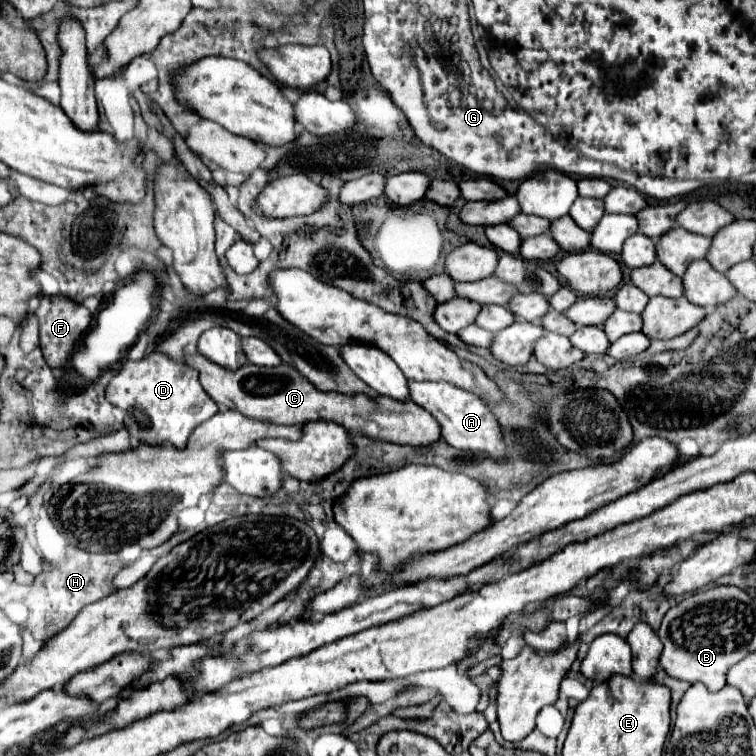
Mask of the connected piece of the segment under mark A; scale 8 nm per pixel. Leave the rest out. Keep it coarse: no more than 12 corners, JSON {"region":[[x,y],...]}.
{"region":[[408,381],[456,449],[504,455],[500,425],[478,395]]}

